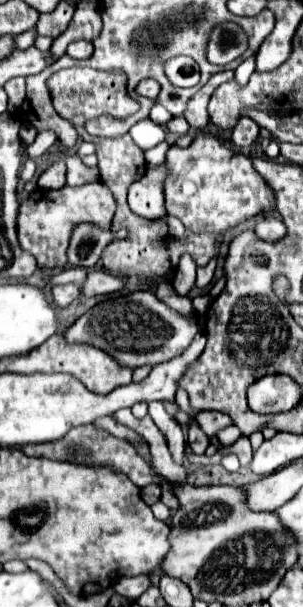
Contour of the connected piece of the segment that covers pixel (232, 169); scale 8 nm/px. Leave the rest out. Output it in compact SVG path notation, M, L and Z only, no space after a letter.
M198 134L188 148L170 144L166 152L164 204L170 216L176 216L190 232L224 234L248 218L276 208L270 184L254 170L248 156L240 150L226 148L212 134Z

